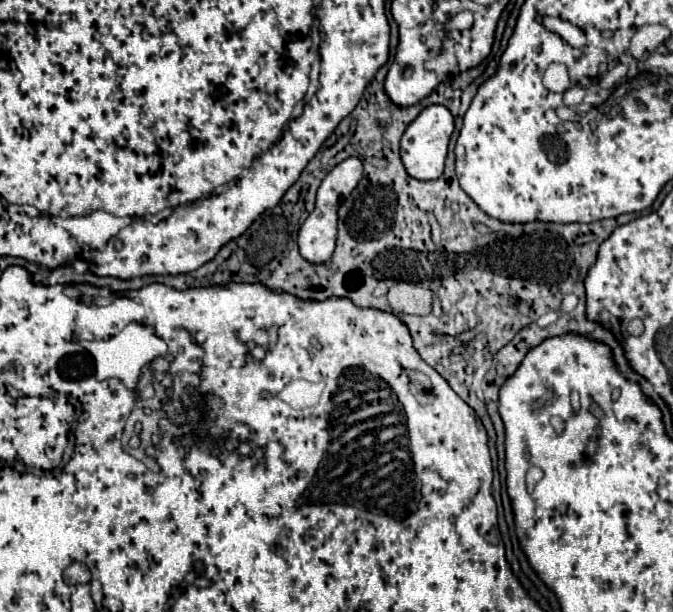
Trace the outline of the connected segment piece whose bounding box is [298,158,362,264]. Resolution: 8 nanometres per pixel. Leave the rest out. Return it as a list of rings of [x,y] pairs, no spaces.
[[[346,158],[344,162],[340,162],[338,166],[334,166],[328,176],[322,180],[318,194],[316,194],[316,208],[312,210],[312,214],[304,220],[300,234],[298,234],[298,246],[300,246],[300,254],[312,262],[312,264],[322,264],[326,262],[336,246],[336,222],[338,222],[338,208],[342,204],[342,200],[356,188],[356,184],[362,178],[362,162],[360,158]]]

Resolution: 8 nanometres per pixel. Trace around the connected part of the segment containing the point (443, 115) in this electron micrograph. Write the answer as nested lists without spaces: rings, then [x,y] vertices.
[[[432,104],[426,106],[406,128],[400,142],[400,156],[406,166],[406,172],[416,180],[436,180],[444,172],[444,160],[450,136],[454,132],[454,118],[446,106]]]

